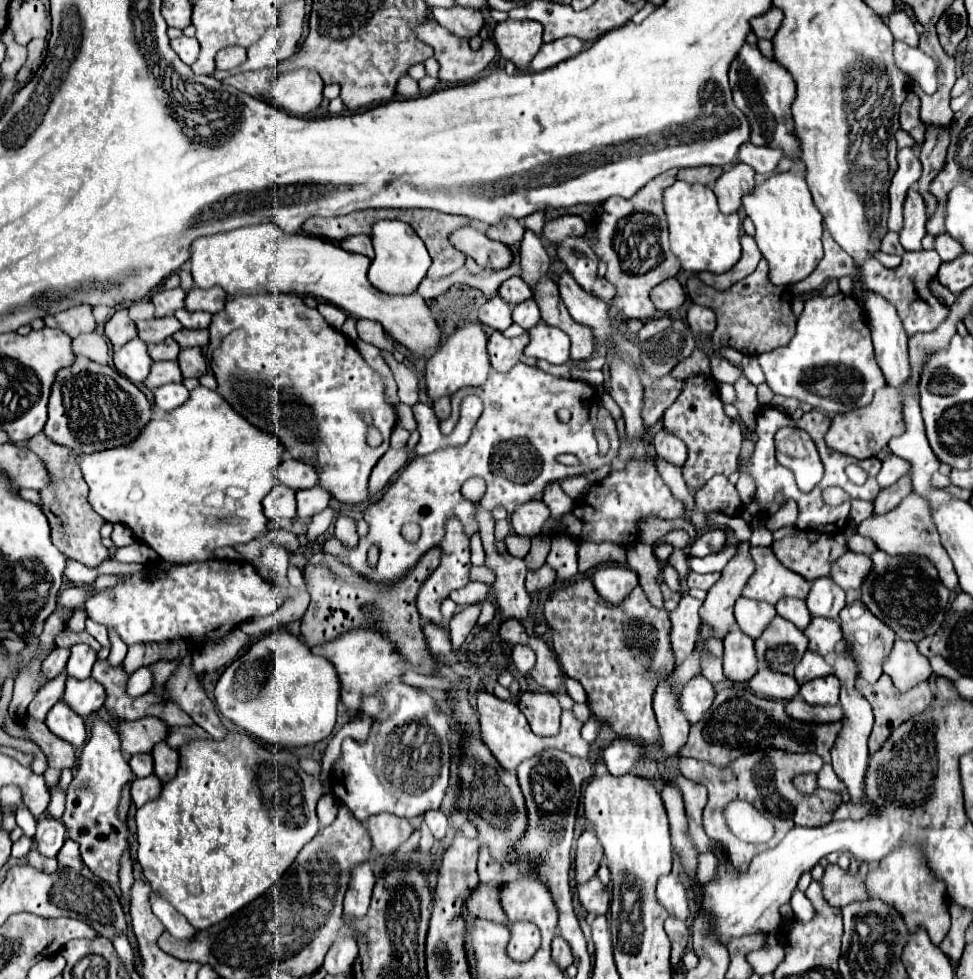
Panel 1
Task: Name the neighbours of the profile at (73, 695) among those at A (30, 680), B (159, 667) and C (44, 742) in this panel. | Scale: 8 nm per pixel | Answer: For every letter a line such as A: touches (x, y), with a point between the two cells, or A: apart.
A: apart
B: apart
C: apart

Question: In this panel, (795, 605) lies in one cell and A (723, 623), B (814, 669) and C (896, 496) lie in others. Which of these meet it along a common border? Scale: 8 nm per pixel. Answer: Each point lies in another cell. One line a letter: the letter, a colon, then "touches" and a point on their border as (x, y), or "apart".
A: apart
B: apart
C: apart

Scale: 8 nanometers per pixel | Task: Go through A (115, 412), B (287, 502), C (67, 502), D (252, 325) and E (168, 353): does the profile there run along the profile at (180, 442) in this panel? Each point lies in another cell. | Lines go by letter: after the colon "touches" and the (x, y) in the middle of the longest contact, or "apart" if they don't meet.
A: touches (117, 445)
B: touches (262, 504)
C: touches (88, 489)
D: touches (249, 421)
E: apart

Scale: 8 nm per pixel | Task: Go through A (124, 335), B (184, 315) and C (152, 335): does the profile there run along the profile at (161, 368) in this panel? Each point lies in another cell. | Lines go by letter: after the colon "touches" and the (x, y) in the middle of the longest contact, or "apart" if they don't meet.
A: apart
B: apart
C: apart

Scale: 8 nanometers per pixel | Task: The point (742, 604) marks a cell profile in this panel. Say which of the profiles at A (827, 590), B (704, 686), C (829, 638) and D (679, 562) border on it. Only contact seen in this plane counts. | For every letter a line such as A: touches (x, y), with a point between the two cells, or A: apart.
A: apart
B: apart
C: apart
D: apart

